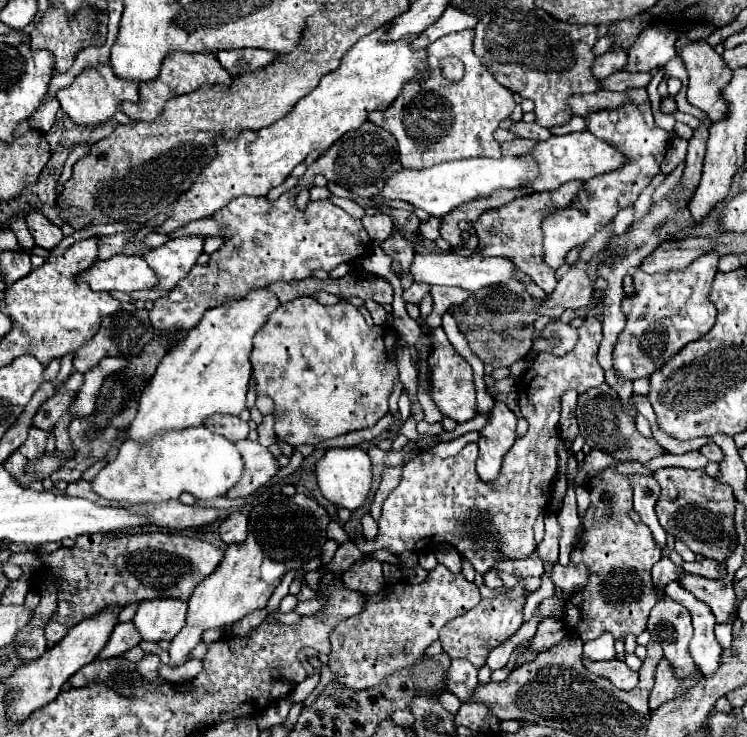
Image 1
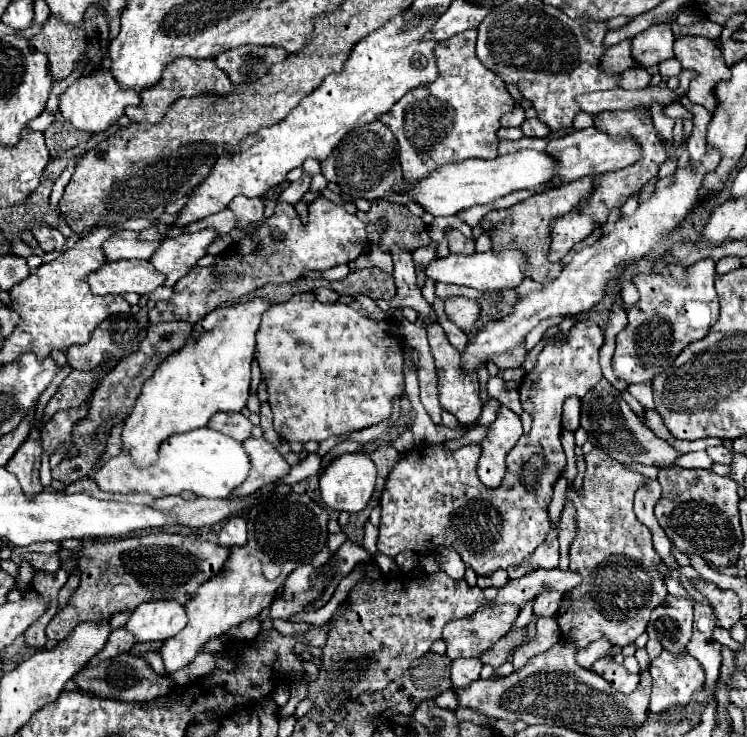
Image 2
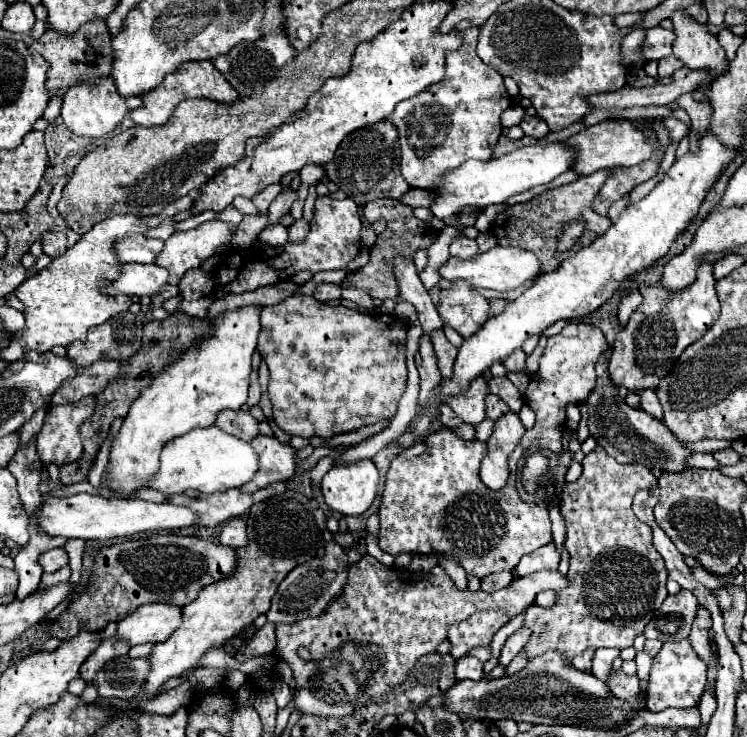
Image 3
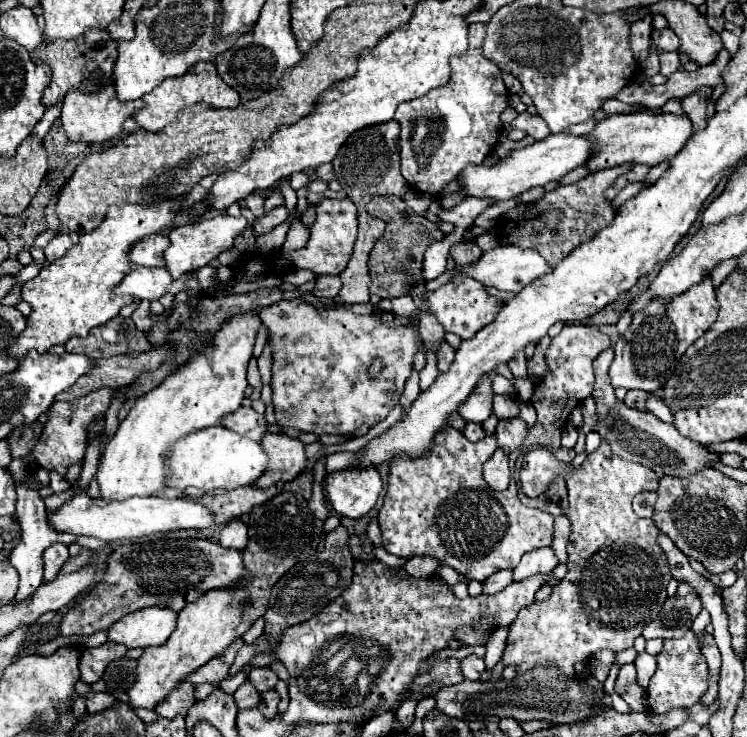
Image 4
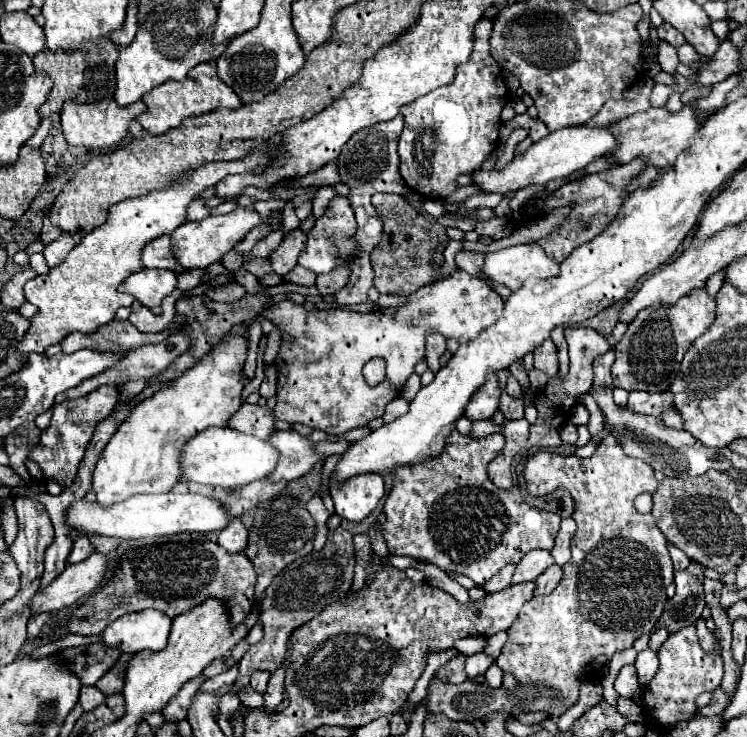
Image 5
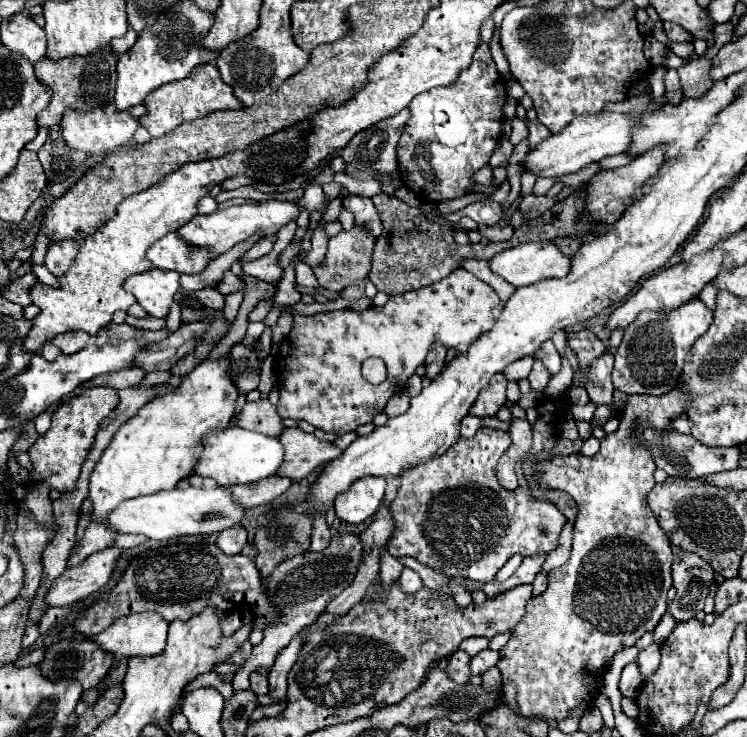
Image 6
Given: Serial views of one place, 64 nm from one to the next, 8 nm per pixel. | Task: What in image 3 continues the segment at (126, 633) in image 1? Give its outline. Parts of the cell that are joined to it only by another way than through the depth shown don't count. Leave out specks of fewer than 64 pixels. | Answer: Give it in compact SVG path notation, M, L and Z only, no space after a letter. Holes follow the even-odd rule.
M112 636L112 638L108 638L108 640L104 640L104 642L98 646L98 650L96 650L94 654L90 654L88 660L82 664L80 676L82 676L84 680L92 680L94 674L96 674L108 660L116 658L118 654L124 656L124 654L128 654L128 650L130 650L130 642L124 640L124 638L120 638L120 636Z

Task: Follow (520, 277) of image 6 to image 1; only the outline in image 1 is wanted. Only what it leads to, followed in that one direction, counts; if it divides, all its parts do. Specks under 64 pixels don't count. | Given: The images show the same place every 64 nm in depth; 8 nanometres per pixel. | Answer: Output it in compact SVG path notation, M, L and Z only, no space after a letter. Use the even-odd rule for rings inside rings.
M444 252L444 254L416 254L410 266L410 274L412 280L416 284L438 284L438 286L456 286L468 292L476 292L484 286L492 286L496 282L506 282L508 278L516 278L514 276L514 266L510 260L506 258L486 258L480 254L472 254L472 256L458 256L454 252Z

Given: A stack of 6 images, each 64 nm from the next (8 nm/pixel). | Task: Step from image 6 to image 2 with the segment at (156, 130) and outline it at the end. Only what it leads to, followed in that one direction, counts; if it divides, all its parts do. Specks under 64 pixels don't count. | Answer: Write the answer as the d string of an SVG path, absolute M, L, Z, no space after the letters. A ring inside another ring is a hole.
M176 58L168 70L164 70L164 76L160 78L160 82L156 86L150 86L148 90L140 92L140 106L128 106L124 110L124 114L132 120L132 122L148 122L148 124L156 124L162 120L164 112L168 110L168 106L182 96L194 96L194 94L202 94L202 92L218 92L218 94L228 94L232 90L232 84L228 80L228 76L224 74L224 70L220 70L216 66L216 62L212 58Z

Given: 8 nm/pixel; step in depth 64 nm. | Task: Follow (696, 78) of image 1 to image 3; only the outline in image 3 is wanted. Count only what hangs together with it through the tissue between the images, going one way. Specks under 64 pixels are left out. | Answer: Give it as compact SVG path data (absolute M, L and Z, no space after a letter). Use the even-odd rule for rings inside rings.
M676 10L672 16L674 24L674 56L688 68L708 70L708 78L694 90L694 98L698 102L706 100L702 90L706 90L714 78L726 72L728 60L724 48L718 44L716 36L706 30L706 24L698 24L684 14L684 10Z

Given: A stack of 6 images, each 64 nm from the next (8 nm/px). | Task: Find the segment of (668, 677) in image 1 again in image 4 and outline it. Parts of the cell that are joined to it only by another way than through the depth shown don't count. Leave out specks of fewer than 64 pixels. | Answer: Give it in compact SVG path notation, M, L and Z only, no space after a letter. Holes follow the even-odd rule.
M688 632L680 640L666 640L662 652L656 656L658 668L646 688L646 704L652 714L664 714L672 708L690 708L708 690L708 666L696 644L696 636Z

